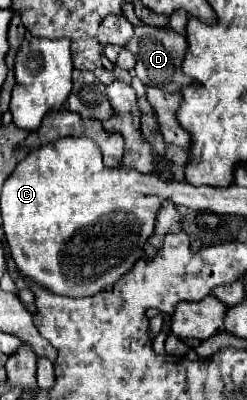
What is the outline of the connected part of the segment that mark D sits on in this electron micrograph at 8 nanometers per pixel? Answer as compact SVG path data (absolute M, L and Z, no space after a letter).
M137 26L133 38L129 40L127 48L137 56L137 64L135 64L135 72L137 78L149 88L149 86L157 86L167 94L181 94L183 88L191 86L195 80L191 80L191 76L187 76L183 72L183 58L187 54L187 40L185 36L173 32L173 30L159 30L155 26Z

